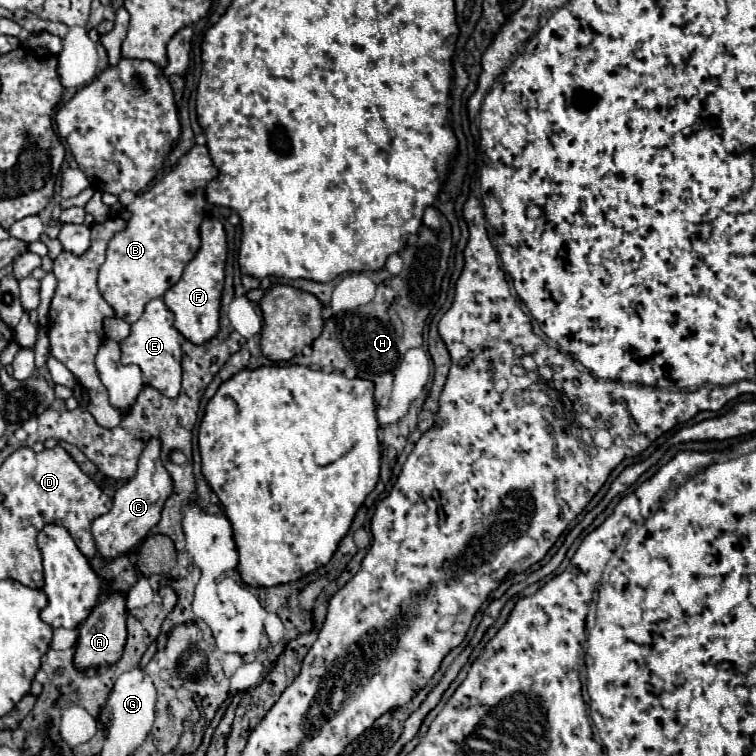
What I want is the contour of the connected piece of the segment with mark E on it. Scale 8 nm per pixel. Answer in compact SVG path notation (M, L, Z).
M161 298L147 304L143 316L131 324L131 334L119 342L121 362L137 364L143 372L145 384L153 386L169 398L177 398L181 390L181 334L173 326L173 314Z

